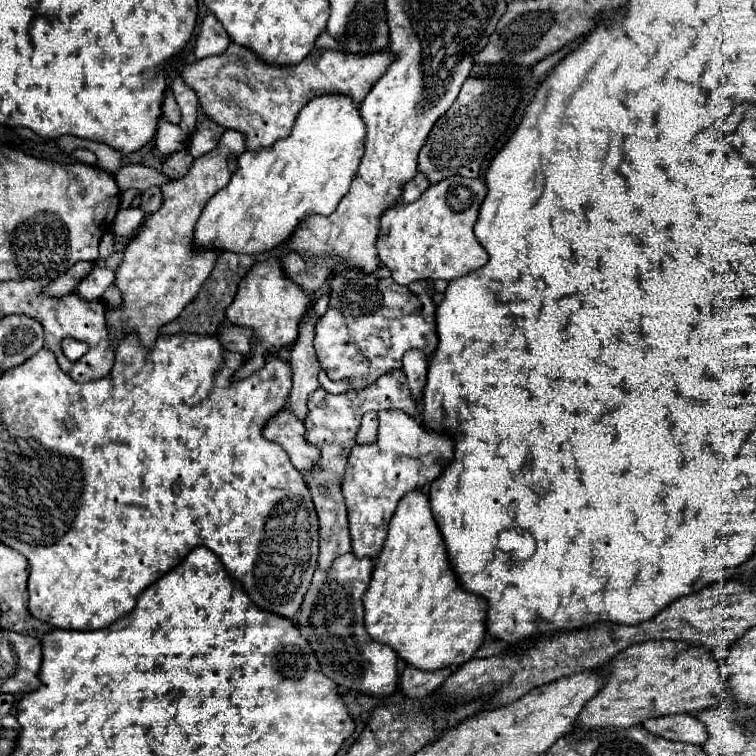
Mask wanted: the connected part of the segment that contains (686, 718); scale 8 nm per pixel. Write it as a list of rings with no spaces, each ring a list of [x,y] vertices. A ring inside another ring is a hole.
[[[687,713],[647,719],[643,727],[649,733],[669,739],[669,741],[681,741],[681,743],[691,743],[691,745],[703,745],[707,741],[705,725],[697,717],[687,715]]]

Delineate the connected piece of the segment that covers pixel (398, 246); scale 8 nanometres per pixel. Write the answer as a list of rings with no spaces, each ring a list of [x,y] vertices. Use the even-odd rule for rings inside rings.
[[[449,177],[431,185],[413,203],[401,203],[381,217],[381,237],[377,251],[381,263],[391,271],[399,285],[409,285],[421,279],[445,279],[469,275],[487,263],[487,251],[473,235],[473,225],[479,207],[487,195],[487,185],[481,179]]]

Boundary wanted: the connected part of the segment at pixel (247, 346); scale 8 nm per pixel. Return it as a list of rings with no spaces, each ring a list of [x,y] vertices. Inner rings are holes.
[[[233,325],[233,327],[227,327],[227,329],[219,331],[217,337],[219,337],[223,349],[233,351],[233,353],[241,353],[241,355],[247,355],[251,351],[251,343],[249,343],[251,333],[253,331],[249,331],[247,327],[235,327]]]

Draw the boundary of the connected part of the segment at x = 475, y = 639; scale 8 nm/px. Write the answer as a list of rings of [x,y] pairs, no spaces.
[[[411,491],[399,501],[395,515],[389,521],[389,533],[373,569],[369,589],[363,595],[363,605],[365,627],[371,639],[381,645],[389,645],[405,663],[421,671],[437,671],[449,665],[463,665],[483,643],[487,603],[485,599],[463,591],[457,583],[455,573],[447,561],[441,533],[431,515],[429,499],[423,491]]]

